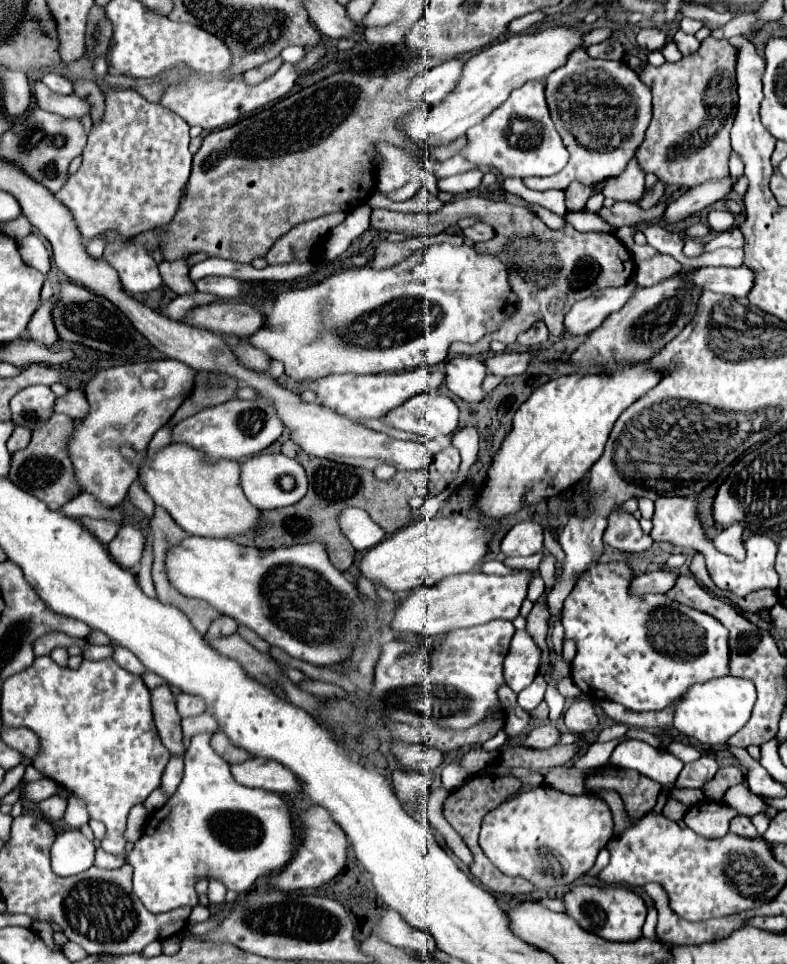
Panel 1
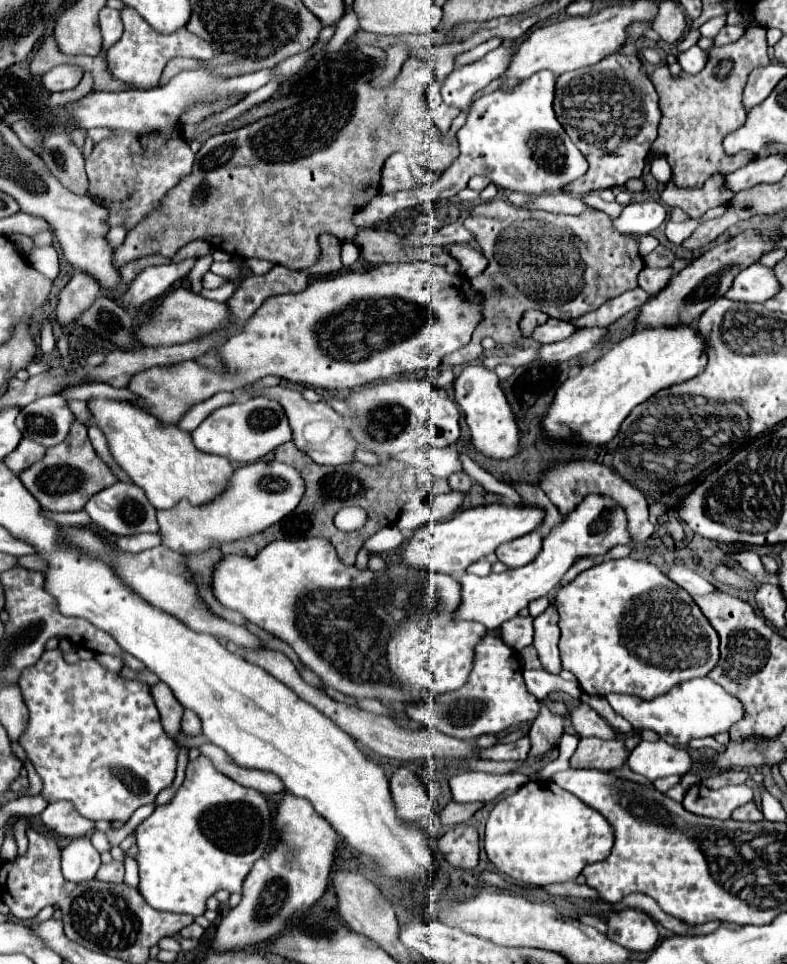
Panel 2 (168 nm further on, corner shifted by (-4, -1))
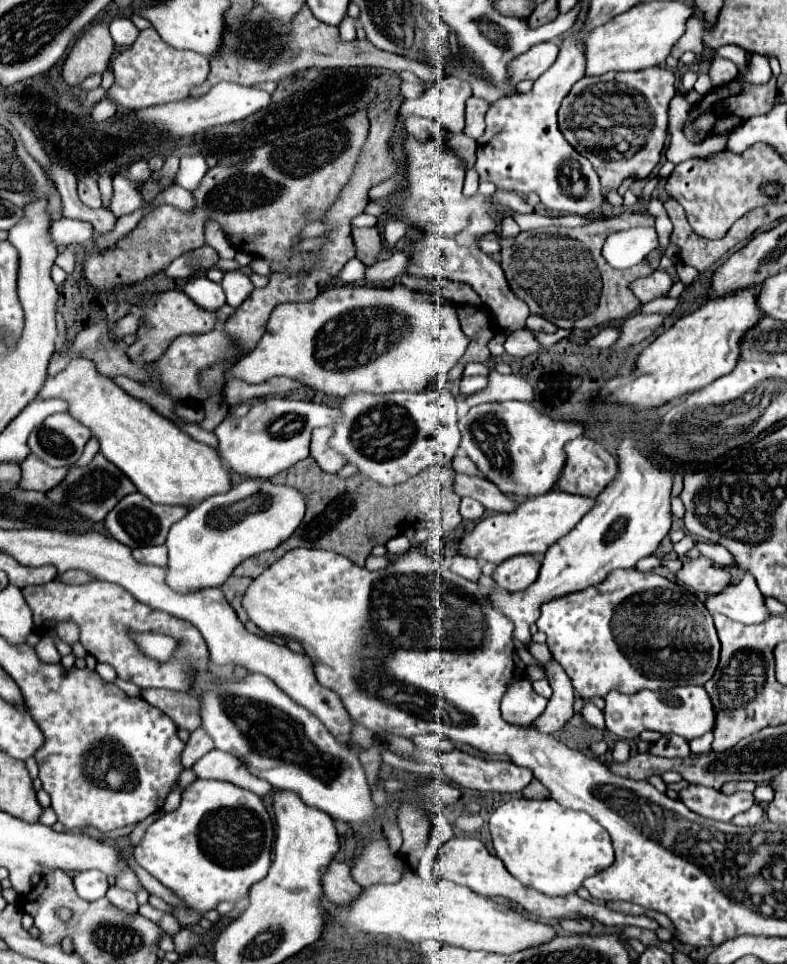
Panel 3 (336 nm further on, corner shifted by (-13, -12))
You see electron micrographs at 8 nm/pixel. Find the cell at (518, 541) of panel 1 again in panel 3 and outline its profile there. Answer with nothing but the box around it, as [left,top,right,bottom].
[493,554,541,592]

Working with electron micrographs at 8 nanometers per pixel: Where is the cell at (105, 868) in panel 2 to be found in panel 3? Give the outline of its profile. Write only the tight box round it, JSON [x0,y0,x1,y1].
[107,884,139,914]

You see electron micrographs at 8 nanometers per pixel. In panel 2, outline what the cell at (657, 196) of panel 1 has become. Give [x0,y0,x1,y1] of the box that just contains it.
[614,203,666,233]

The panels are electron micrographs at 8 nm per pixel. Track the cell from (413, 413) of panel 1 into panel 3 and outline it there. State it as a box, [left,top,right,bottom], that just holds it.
[329,386,461,486]

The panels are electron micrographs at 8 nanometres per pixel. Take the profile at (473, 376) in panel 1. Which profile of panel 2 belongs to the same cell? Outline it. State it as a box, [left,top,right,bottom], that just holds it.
[454,365,518,459]

